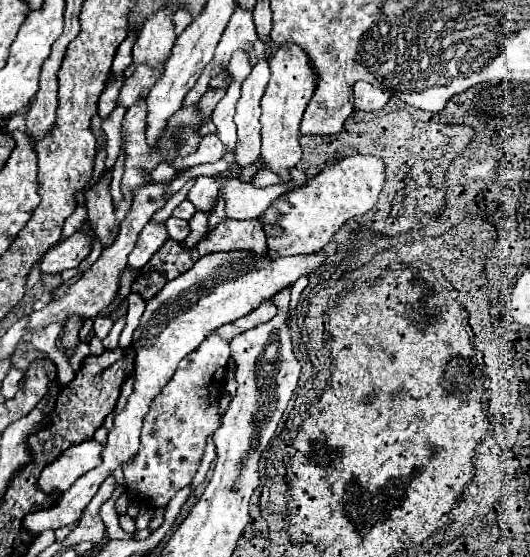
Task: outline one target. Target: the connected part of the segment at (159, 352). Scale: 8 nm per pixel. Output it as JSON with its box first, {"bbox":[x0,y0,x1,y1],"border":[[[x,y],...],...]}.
{"bbox":[25,251,327,535],"border":[[[219,251],[201,257],[187,273],[169,281],[155,297],[147,301],[147,309],[141,315],[139,327],[133,333],[133,351],[135,351],[135,385],[133,393],[127,399],[127,405],[113,419],[113,429],[109,431],[109,439],[103,451],[103,463],[91,469],[87,475],[79,477],[71,489],[67,489],[61,499],[53,503],[47,511],[35,511],[35,515],[27,515],[25,527],[41,535],[45,529],[59,529],[63,525],[75,523],[83,509],[89,505],[101,483],[121,465],[127,463],[139,449],[139,433],[143,417],[149,411],[155,395],[167,385],[173,377],[179,361],[193,353],[201,341],[219,329],[251,311],[255,311],[261,303],[269,301],[279,291],[291,287],[299,277],[315,273],[327,259],[325,251],[309,253],[309,255],[257,255],[251,251]]]}

